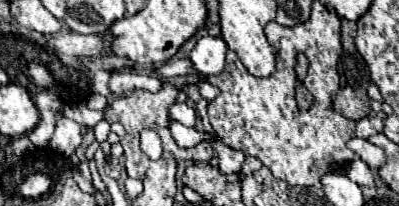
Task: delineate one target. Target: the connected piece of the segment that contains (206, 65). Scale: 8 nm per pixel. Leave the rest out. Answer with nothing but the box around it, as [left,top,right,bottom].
[189,36,227,76]

